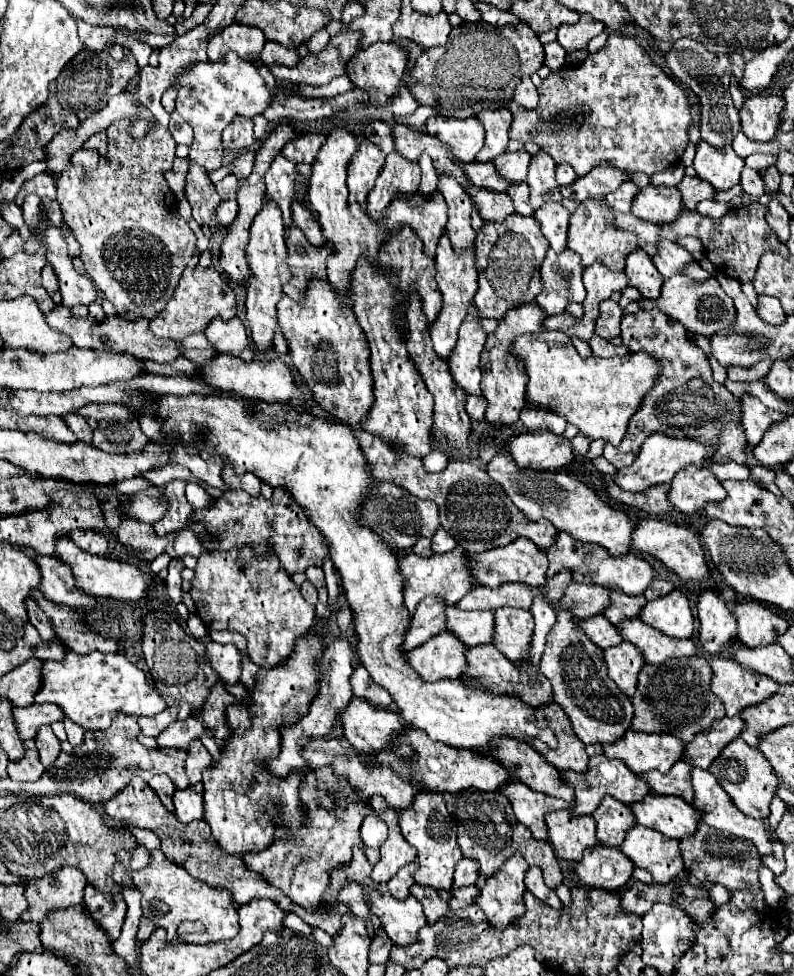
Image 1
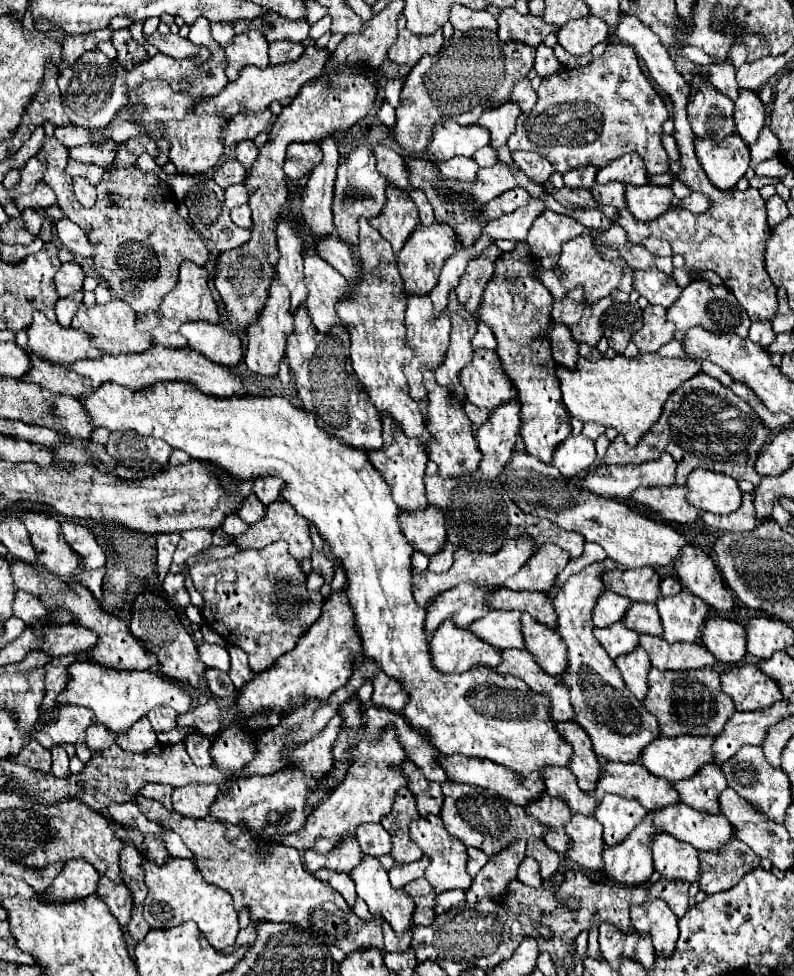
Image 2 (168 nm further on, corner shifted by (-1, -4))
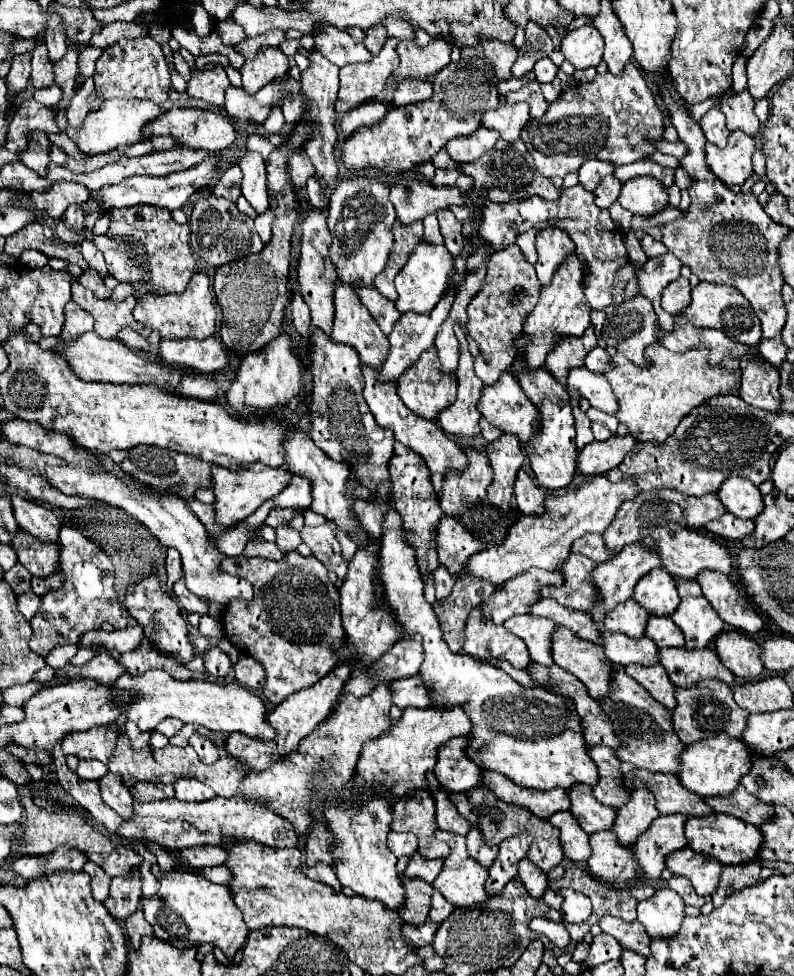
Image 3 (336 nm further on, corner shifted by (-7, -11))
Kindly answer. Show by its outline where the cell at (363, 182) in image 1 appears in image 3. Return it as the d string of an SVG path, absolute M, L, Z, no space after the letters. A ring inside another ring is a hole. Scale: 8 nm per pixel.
M351 176L351 178L339 180L337 190L329 202L329 218L327 220L329 220L329 232L333 236L331 260L337 266L339 278L347 284L353 284L357 280L361 280L365 286L373 284L373 278L385 268L387 256L389 256L391 244L393 244L391 226L395 220L395 208L389 202L389 186L375 176Z

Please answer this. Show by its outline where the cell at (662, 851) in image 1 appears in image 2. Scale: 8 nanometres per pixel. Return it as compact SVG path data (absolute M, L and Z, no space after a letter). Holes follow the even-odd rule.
M661 833L653 839L653 861L655 871L661 873L665 879L685 879L689 883L699 881L701 867L697 849L693 849L689 843L681 843L675 837Z

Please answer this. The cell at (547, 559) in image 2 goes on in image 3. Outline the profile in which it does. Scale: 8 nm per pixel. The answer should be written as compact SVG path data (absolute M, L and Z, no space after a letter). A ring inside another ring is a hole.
M569 554L569 558L559 566L563 574L561 586L545 586L541 588L543 598L555 598L559 604L575 610L591 608L591 600L595 600L595 590L591 588L591 572L597 564L583 554Z

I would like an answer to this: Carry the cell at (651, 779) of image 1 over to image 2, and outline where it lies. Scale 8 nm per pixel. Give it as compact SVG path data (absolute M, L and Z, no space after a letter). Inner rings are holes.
M705 765L695 777L685 781L675 781L673 787L677 789L685 805L713 815L721 813L717 797L723 789L727 789L727 781L719 765Z

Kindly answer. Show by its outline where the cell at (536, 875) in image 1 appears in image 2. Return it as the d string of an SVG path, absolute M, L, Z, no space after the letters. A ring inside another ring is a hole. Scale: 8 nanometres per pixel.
M525 857L517 869L517 879L523 881L529 887L541 887L541 877L539 877L539 865L535 859Z

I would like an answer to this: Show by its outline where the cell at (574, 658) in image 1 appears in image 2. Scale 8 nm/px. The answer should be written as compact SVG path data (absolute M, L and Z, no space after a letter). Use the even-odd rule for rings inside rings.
M609 557L605 561L599 563L591 563L589 567L585 567L583 571L575 573L573 577L569 577L569 581L561 587L561 593L557 593L555 597L555 611L559 615L557 619L557 633L565 639L567 649L569 649L569 667L567 671L561 675L561 679L569 685L569 695L571 695L571 705L575 707L575 721L587 731L589 739L593 741L593 749L599 757L605 757L607 761L621 761L621 763L635 763L641 757L641 751L645 749L645 745L649 745L651 741L655 741L659 737L659 725L657 719L653 717L653 713L649 713L643 705L643 701L635 699L633 693L629 693L621 671L617 669L617 665L613 663L611 657L607 657L605 649L601 647L601 643L595 639L593 635L593 605L597 603L597 597L601 597L601 593L605 593L605 583L603 583L603 575L611 569L621 569L615 561L609 561Z

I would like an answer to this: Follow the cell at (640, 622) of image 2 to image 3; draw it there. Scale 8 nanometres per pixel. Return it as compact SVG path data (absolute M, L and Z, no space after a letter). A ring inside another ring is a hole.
M651 616L645 628L645 636L651 638L659 648L683 646L683 634L669 616Z

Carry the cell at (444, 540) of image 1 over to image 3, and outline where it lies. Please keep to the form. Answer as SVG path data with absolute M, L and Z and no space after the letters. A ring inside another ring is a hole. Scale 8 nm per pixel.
M439 566L435 570L433 580L435 580L435 596L437 596L437 600L441 600L441 598L451 594L451 588L455 584L455 576L451 576L445 566Z

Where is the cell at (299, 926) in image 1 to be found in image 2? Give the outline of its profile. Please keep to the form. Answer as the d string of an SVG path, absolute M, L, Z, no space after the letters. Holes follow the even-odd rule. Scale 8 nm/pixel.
M265 920L251 922L247 928L241 929L237 935L235 945L233 947L228 947L226 950L222 951L221 953L224 955L231 954L241 946L244 945L252 946L256 937L256 927L257 925L263 922L265 922Z

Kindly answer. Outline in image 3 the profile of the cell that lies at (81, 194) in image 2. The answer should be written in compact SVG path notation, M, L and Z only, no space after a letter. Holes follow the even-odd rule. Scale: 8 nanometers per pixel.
M75 204L75 206L69 206L67 208L67 212L65 212L63 218L65 218L67 228L81 228L83 226L83 220L85 220L85 214L83 214L81 206Z

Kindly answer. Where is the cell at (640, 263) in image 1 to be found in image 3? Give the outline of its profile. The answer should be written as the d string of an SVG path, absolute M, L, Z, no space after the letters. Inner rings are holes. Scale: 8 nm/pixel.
M679 278L671 282L663 290L663 310L671 316L681 314L691 304L691 284L685 278Z

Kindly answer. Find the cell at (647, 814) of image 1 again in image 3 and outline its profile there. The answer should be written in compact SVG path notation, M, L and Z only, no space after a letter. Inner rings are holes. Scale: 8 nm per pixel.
M709 814L709 816L687 818L685 836L689 840L689 846L695 852L699 852L707 858L715 858L721 864L741 864L741 862L753 860L757 856L757 848L759 848L761 840L763 840L757 826L751 826L747 822L741 822L735 816L727 816L727 814Z

